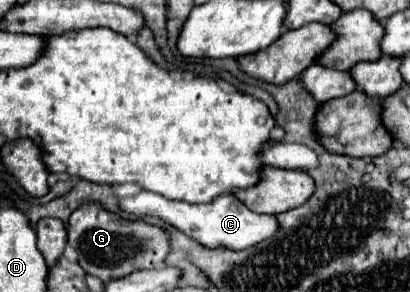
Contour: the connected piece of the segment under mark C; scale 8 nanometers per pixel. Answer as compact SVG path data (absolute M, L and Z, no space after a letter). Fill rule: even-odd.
M140 191L134 197L122 197L120 209L126 213L132 213L136 217L158 217L164 223L180 229L194 241L198 241L204 247L226 247L226 249L246 249L250 245L256 245L264 239L270 239L278 231L278 221L274 215L260 215L244 207L234 195L226 193L226 197L216 197L216 201L210 201L206 205L190 205L186 201L170 201L158 193Z

